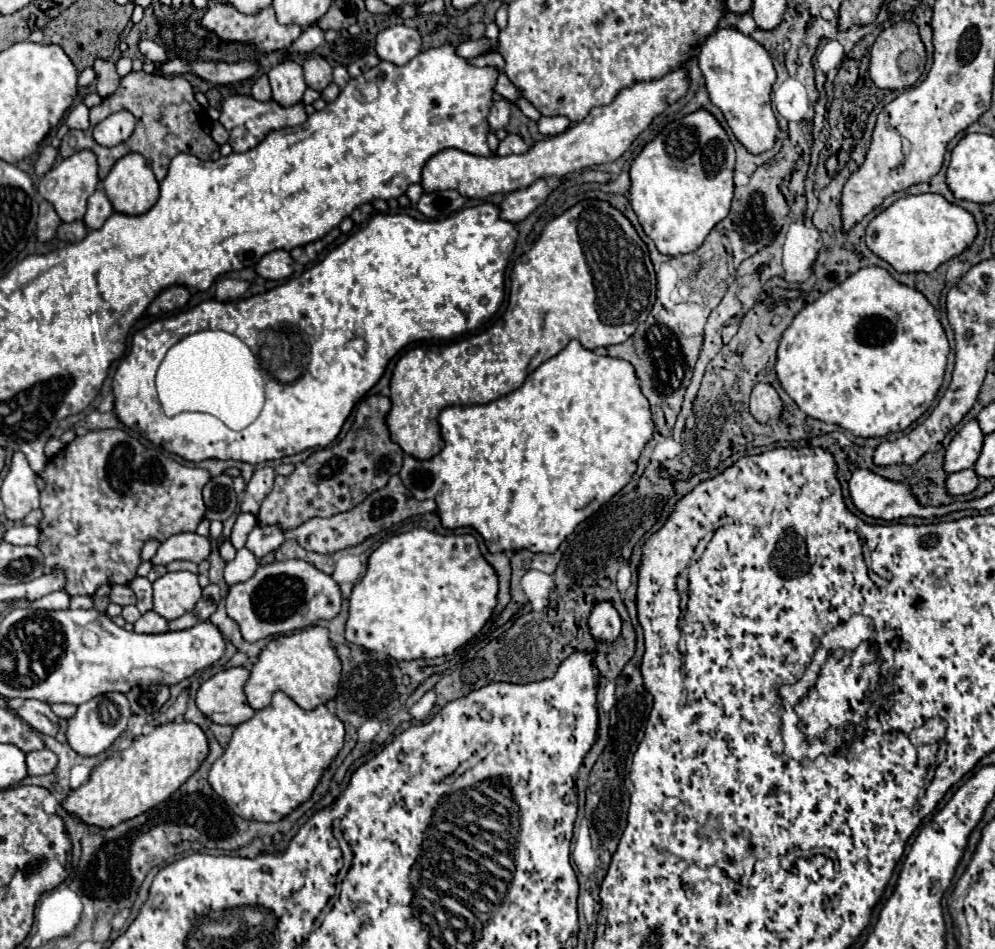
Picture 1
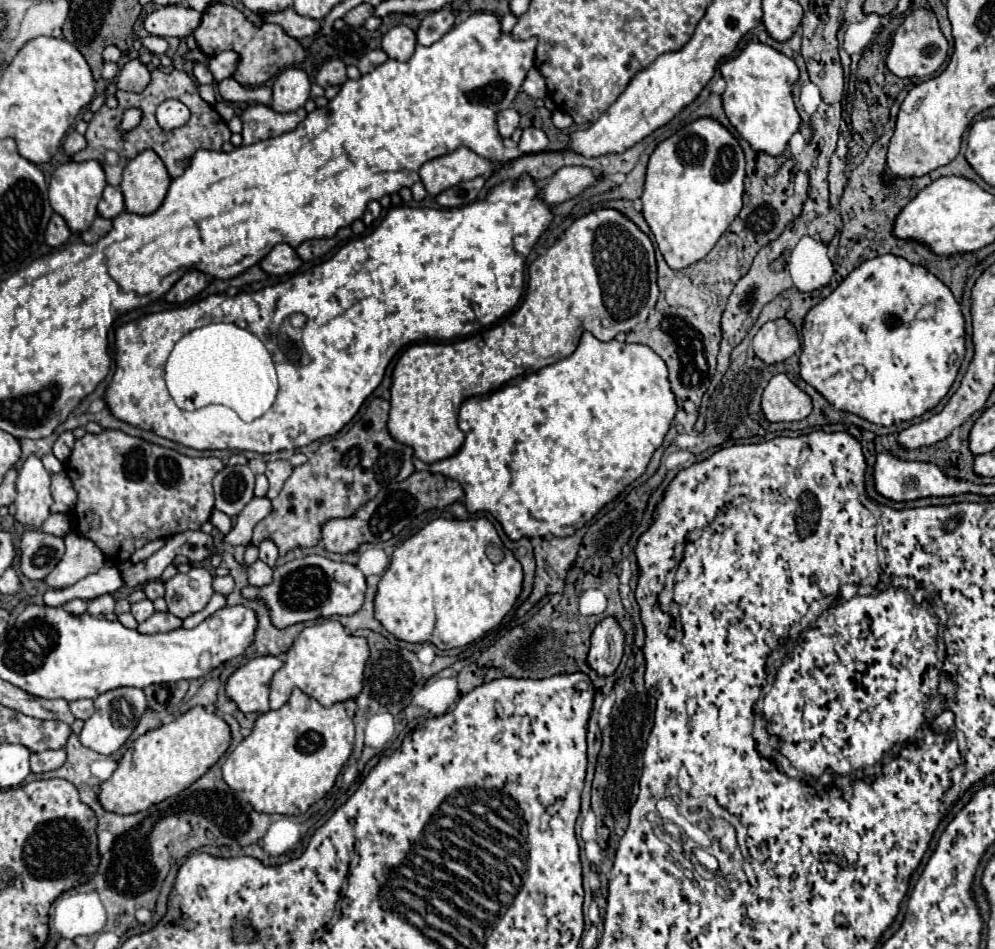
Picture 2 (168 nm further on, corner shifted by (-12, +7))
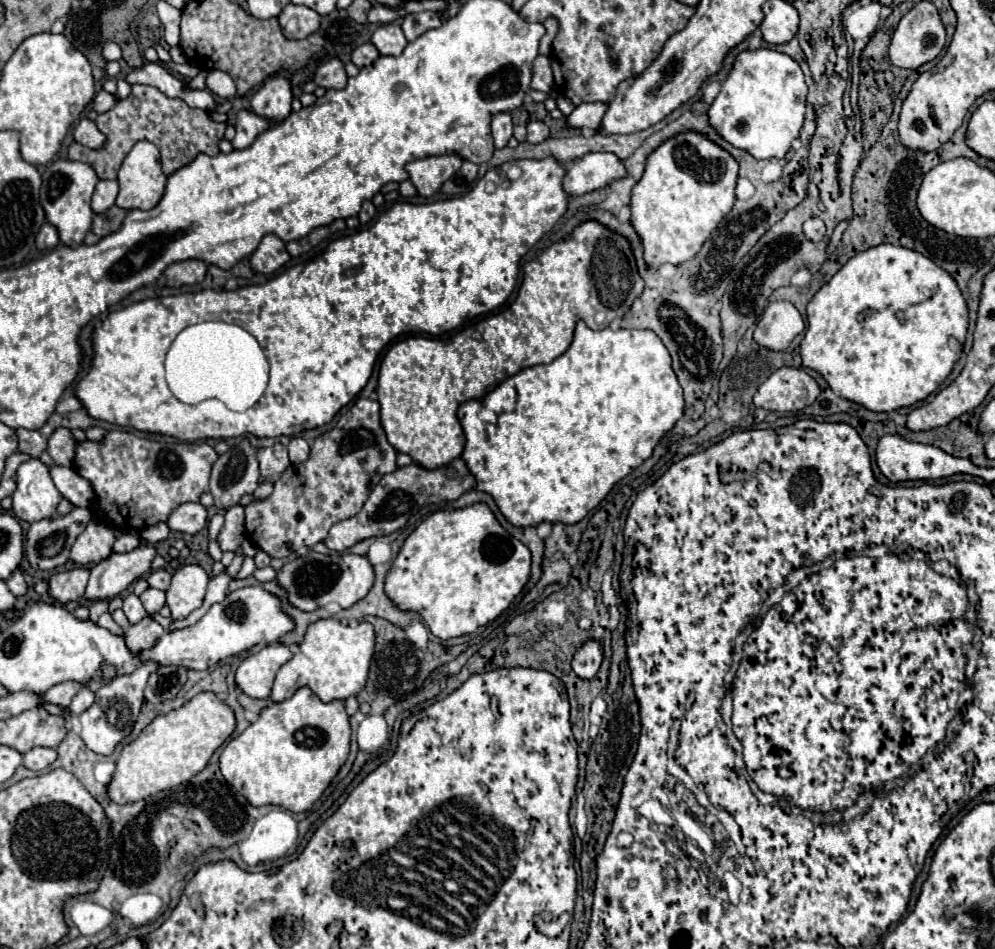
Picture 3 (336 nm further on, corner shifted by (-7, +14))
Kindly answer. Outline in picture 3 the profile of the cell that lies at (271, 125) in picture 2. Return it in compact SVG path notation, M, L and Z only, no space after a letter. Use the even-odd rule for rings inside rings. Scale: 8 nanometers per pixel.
M240 110L238 120L236 120L236 136L232 140L232 146L236 150L248 148L256 140L256 134L260 134L260 130L266 130L270 126L272 126L272 122L268 118L258 116L252 110Z

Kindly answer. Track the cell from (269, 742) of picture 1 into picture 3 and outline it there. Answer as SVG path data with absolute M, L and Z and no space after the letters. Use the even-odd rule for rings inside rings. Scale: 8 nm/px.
M298 688L292 698L266 706L254 724L226 744L220 772L252 806L276 804L290 812L306 812L346 762L348 748L350 724L344 702L322 702L312 690Z

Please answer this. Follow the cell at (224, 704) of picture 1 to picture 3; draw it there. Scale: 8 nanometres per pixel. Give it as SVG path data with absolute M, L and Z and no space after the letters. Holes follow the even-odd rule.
M272 644L272 646L266 646L262 648L258 654L252 654L248 656L236 670L236 686L250 698L268 698L270 696L270 690L272 690L272 682L274 682L274 676L276 672L280 670L280 666L284 662L288 662L288 658L292 658L292 650L282 646L282 644Z

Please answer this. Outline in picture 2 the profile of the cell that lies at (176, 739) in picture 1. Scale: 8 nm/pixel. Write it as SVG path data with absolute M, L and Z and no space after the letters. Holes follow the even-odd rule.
M197 705L175 721L147 731L143 737L139 737L133 747L129 747L121 757L117 771L111 775L113 779L107 779L101 785L99 803L105 811L119 815L145 811L147 807L181 793L199 777L203 777L229 749L229 745L229 725L217 713Z

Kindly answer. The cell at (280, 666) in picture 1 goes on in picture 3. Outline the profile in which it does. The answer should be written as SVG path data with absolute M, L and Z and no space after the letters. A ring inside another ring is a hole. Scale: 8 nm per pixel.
M336 618L316 620L308 626L306 636L298 644L294 656L278 670L270 700L282 702L302 686L308 686L322 702L346 700L348 696L356 696L366 686L372 654L374 628L370 622L348 626Z

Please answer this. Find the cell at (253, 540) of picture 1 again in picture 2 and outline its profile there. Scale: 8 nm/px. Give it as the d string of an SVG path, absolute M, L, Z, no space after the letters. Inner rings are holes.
M265 539L261 545L259 545L259 559L263 563L267 563L269 567L275 567L275 561L277 561L277 547L271 539Z

